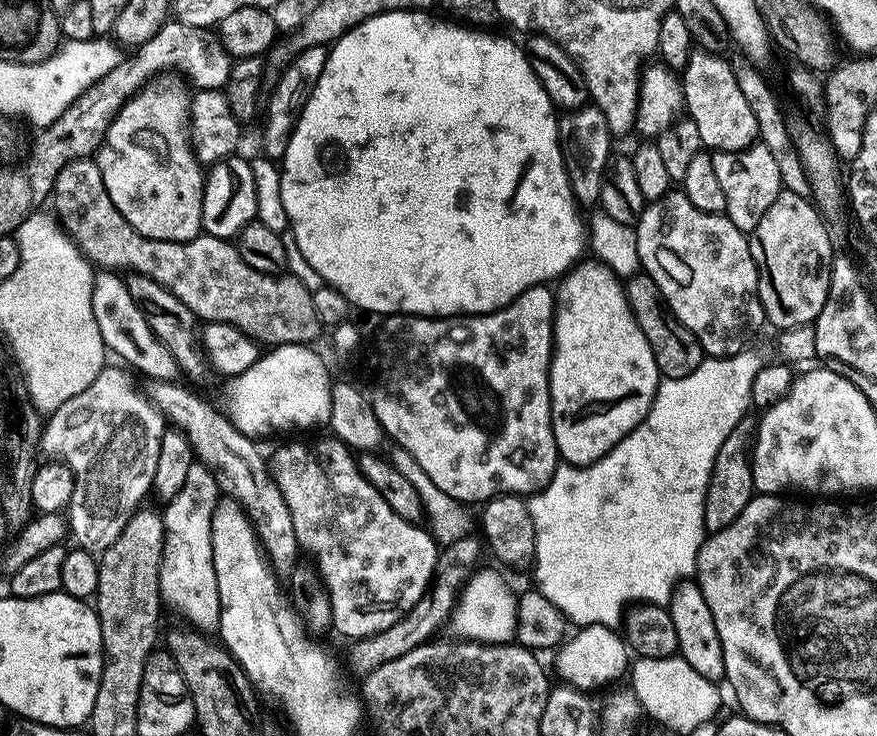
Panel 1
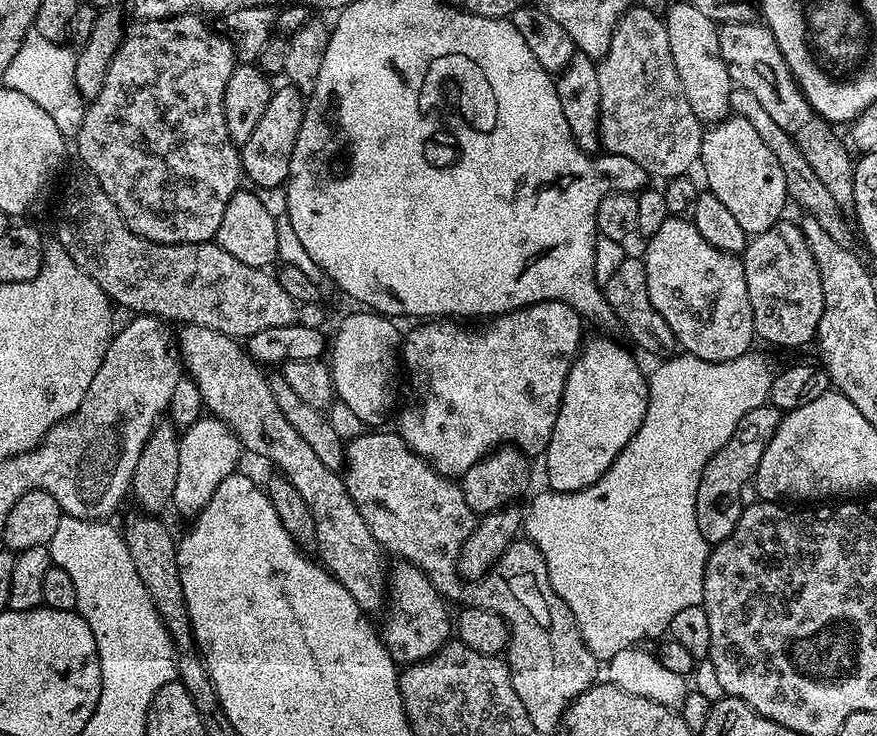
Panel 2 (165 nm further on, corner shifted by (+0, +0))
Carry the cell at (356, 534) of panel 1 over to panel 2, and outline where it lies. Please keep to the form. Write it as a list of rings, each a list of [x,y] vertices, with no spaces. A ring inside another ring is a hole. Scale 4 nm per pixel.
[[[407,562],[397,565],[390,572],[390,608],[392,604],[393,612],[385,618],[384,628],[379,629],[379,634],[397,665],[407,666],[429,660],[449,643],[454,632],[454,620],[444,609],[445,597],[440,595],[421,568]]]

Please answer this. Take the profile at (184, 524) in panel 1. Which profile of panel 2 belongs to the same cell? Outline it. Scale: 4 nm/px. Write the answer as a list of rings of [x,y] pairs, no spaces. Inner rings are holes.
[[[215,418],[195,420],[189,428],[183,429],[178,446],[178,479],[172,495],[174,508],[187,518],[197,516],[206,502],[210,502],[214,490],[237,471],[241,460],[241,442],[228,425]]]

